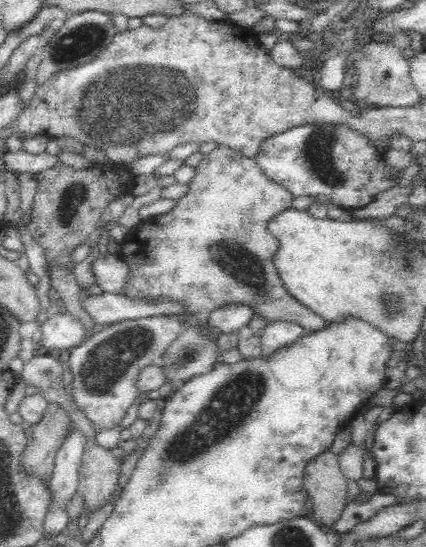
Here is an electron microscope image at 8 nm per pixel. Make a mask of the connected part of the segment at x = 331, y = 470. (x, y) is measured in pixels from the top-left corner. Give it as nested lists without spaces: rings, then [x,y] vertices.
[[[330,450],[317,455],[305,466],[303,479],[312,501],[312,519],[325,528],[333,527],[350,501],[347,496],[349,480],[340,470],[338,455]]]

